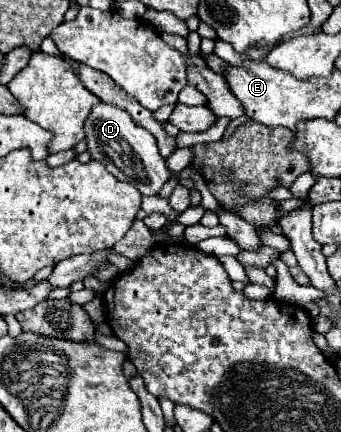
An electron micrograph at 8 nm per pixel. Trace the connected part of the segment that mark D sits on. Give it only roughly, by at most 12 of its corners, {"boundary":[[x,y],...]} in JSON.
{"boundary":[[120,106],[84,122],[92,160],[158,194],[170,178],[156,138]]}

